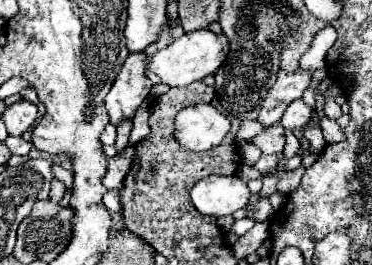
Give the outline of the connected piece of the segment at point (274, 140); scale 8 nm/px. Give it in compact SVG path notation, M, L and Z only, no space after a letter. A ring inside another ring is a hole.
M273 123L267 127L263 125L263 131L255 135L251 143L259 147L263 155L277 155L283 151L283 145L285 145L285 129L281 127L281 123Z

